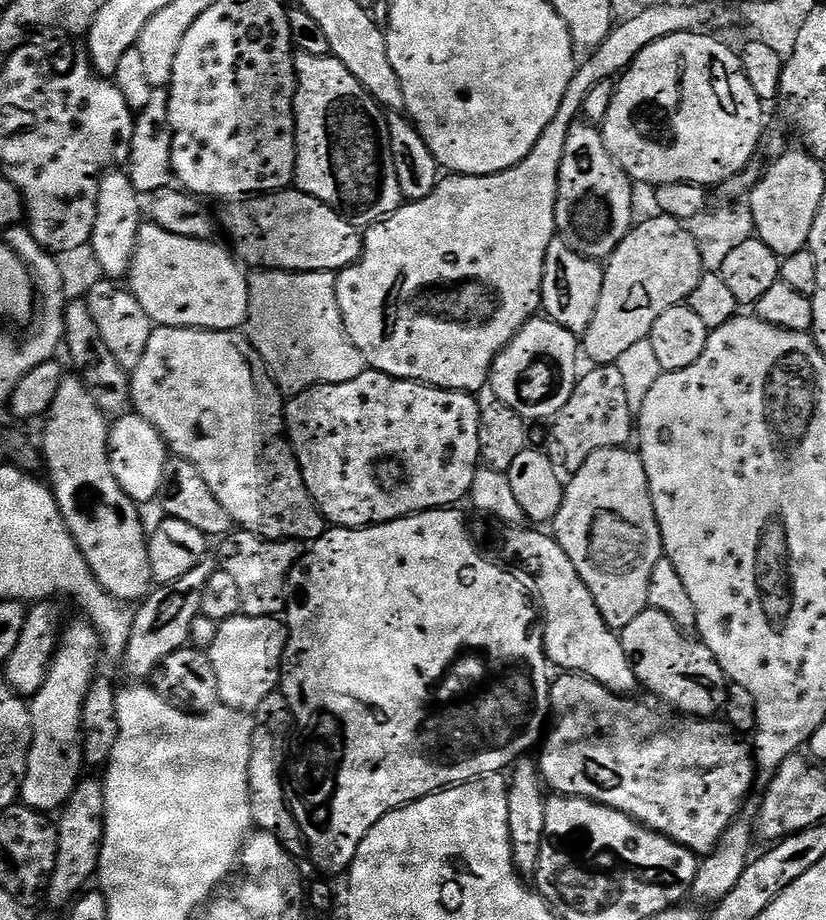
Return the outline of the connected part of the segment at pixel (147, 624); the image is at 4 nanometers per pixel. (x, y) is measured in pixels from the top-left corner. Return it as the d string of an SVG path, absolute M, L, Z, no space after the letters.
M206 558L198 562L198 566L190 570L190 574L178 578L178 582L153 587L144 597L132 617L130 638L122 657L124 672L132 679L129 681L147 681L167 656L189 643L190 626L194 626L194 618L200 615L202 590L206 590L206 582L210 582L210 574L217 571L217 561Z

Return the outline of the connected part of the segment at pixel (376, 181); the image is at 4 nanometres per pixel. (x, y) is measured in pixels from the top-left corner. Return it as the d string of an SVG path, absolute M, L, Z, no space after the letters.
M296 52L296 179L299 191L318 198L331 208L343 210L348 219L360 226L371 226L399 210L405 203L402 186L398 186L398 170L394 170L394 158L390 150L388 116L385 109L338 62L334 55L319 56Z

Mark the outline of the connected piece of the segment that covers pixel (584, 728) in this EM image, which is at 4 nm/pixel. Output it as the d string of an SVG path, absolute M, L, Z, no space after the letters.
M578 672L560 674L557 680L555 677L550 684L550 727L542 740L544 749L541 750L540 756L538 755L540 774L544 777L545 785L553 793L562 796L581 796L587 800L604 804L608 808L618 810L632 820L637 820L640 824L644 824L652 831L661 832L663 836L669 836L674 842L686 846L690 851L697 854L707 854L714 851L716 845L720 843L720 839L724 837L725 830L741 815L740 807L743 806L744 799L747 798L748 791L751 790L756 776L758 777L754 752L750 747L749 741L747 744L744 741L747 739L737 735L732 725L723 719L685 718L683 715L673 714L671 711L665 710L659 703L653 702L651 699L648 699L649 701L632 699L636 698L620 696L617 692L606 690L606 686L594 682L588 676L581 676Z

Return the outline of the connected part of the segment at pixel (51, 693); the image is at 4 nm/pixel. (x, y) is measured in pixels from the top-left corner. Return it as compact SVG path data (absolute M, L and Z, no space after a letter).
M79 619L63 629L56 655L48 667L46 682L30 700L32 749L28 755L28 769L20 800L27 807L45 814L63 809L64 803L82 779L80 768L85 767L84 738L80 727L82 702L86 698L86 690L98 675L96 663L102 660L102 645L99 634L92 629L87 619Z

